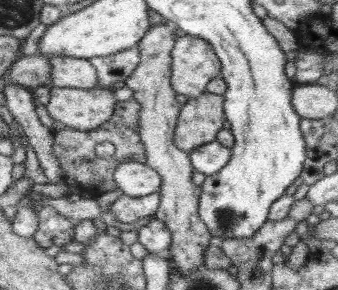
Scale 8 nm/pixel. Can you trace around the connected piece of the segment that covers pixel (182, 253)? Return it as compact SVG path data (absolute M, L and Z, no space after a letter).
M166 20L164 24L151 25L147 35L137 45L141 55L141 63L125 85L133 91L132 99L140 105L138 117L139 134L146 150L146 163L153 168L162 179L158 193L160 201L155 218L163 221L171 231L171 246L168 250L173 259L173 265L183 273L197 268L205 262L205 249L210 245L212 238L207 225L201 220L198 213L199 197L202 188L192 180L194 169L188 152L177 148L173 142L174 130L182 104L177 102L177 92L171 85L171 52L174 40L177 38L175 28Z

